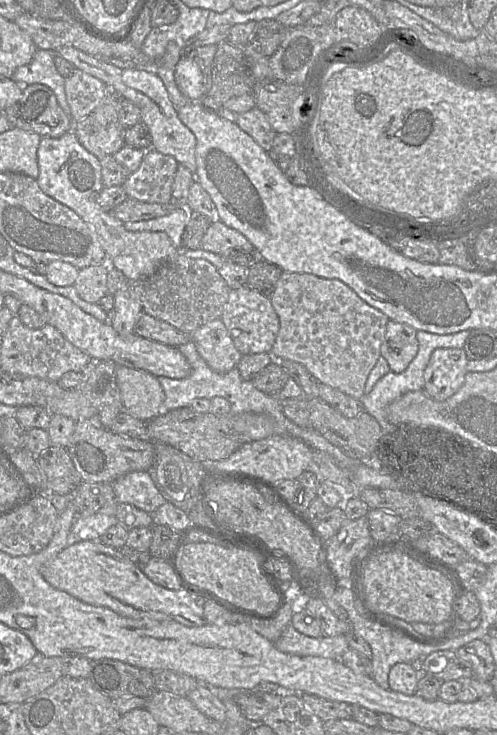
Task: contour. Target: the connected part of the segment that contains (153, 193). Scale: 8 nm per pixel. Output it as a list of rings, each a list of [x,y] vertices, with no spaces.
[[[147,149],[138,169],[121,185],[128,198],[146,203],[169,204],[179,163],[170,155]]]

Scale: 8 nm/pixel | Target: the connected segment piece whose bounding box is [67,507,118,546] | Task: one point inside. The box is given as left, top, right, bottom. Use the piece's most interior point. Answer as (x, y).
(91, 528)

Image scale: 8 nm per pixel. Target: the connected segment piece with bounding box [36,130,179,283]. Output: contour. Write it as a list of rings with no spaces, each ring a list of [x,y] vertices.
[[[73,130],[58,138],[42,137],[37,150],[37,163],[39,174],[36,181],[40,189],[73,210],[92,227],[106,253],[108,266],[121,271],[130,283],[150,277],[179,252],[166,233],[127,231],[123,222],[99,207],[97,198],[104,188],[100,161],[80,144]]]

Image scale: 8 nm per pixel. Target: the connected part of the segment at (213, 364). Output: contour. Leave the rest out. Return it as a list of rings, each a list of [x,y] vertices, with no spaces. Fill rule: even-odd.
[[[221,319],[210,321],[191,334],[200,357],[215,372],[226,373],[237,367],[242,354],[235,347]]]

